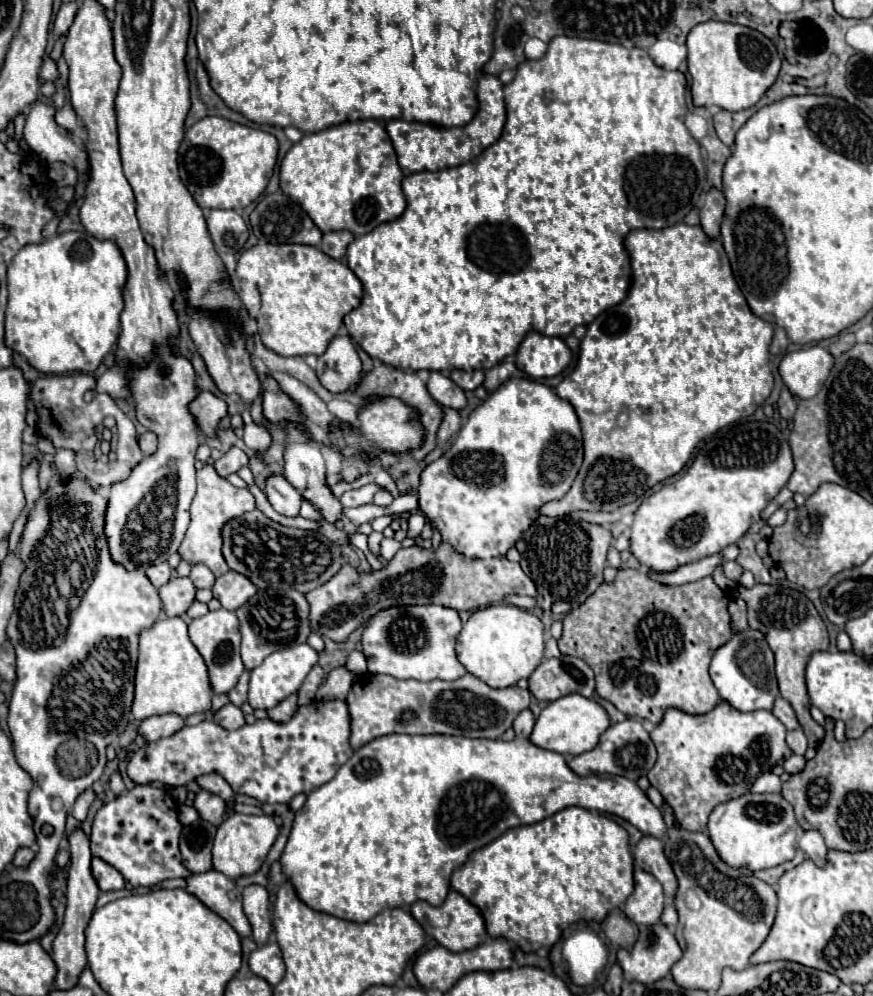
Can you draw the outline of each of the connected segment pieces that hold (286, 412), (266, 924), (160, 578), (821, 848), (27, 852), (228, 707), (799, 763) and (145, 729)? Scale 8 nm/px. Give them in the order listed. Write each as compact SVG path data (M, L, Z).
M273 378L263 380L263 414L271 422L287 422L287 420L303 420L301 414L297 414L297 406L293 400L289 400L277 386Z
M251 884L243 888L243 910L253 926L253 940L259 946L263 946L269 940L269 934L273 930L271 902L269 902L267 888L259 884Z
M161 562L161 564L149 566L149 568L145 570L145 574L147 574L147 578L151 580L151 584L153 584L155 588L161 588L163 584L169 582L169 578L171 578L171 568L169 568L167 562Z
M803 830L801 838L799 838L799 848L817 864L823 866L825 864L825 856L827 856L827 846L823 842L823 836L817 830Z
M19 848L15 858L13 858L13 864L15 866L27 866L33 858L35 858L35 852L31 848Z
M225 704L223 708L219 708L219 710L211 716L211 720L213 720L215 724L223 726L225 730L237 730L237 728L241 728L241 726L245 724L243 712L241 712L237 706L233 706L233 704Z
M793 754L791 758L787 758L785 762L783 762L783 770L787 772L787 774L797 774L797 772L801 772L803 768L805 768L805 758L803 756L797 756L797 754Z
M165 714L165 716L151 716L145 718L139 726L139 734L147 740L147 742L155 742L159 738L167 738L171 734L175 734L177 730L181 730L185 726L185 720L177 714Z

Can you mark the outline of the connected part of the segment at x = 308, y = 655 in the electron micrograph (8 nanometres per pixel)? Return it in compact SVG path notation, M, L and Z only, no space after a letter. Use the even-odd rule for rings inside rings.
M299 644L291 648L277 650L275 654L269 654L261 666L251 670L251 680L249 680L249 704L253 708L269 710L277 706L281 700L291 696L293 692L299 690L303 684L307 672L317 664L317 652L309 644Z

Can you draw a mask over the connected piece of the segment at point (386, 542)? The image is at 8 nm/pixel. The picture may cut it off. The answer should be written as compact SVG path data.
M383 538L380 545L380 555L385 560L389 561L401 547L401 543L394 538Z

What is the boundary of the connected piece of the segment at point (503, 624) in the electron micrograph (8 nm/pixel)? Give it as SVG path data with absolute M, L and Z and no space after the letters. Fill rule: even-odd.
M487 606L477 610L465 622L457 638L457 658L465 670L493 688L509 688L521 678L529 678L541 664L545 640L543 622L517 606Z

